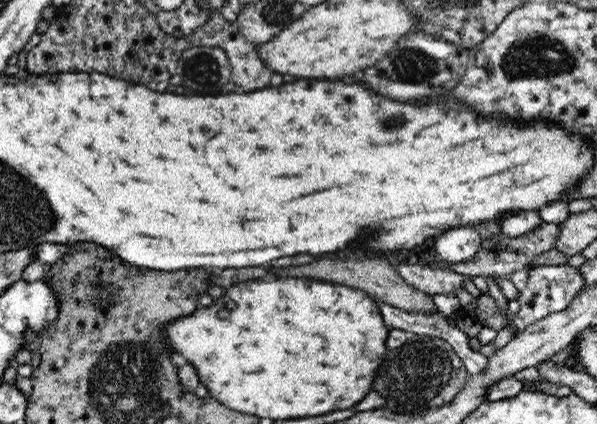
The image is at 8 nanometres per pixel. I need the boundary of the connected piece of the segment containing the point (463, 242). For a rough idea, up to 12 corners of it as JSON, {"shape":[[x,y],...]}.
{"shape":[[452,228],[434,240],[448,263],[473,259],[481,245],[476,228]]}

